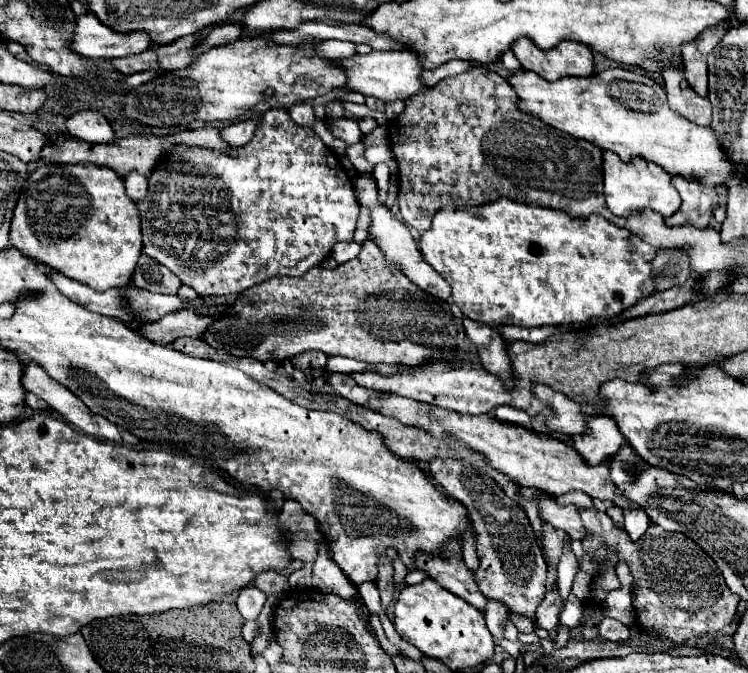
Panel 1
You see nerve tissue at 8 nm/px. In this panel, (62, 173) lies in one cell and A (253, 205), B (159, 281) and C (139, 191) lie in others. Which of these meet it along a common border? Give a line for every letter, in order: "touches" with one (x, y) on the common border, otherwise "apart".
A: touches (140, 227)
B: touches (134, 269)
C: touches (125, 191)

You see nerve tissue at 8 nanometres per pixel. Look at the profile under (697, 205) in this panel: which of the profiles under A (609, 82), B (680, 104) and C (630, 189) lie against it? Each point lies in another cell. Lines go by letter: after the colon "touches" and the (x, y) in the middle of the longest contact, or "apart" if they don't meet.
A: touches (696, 179)
B: apart
C: touches (679, 196)

